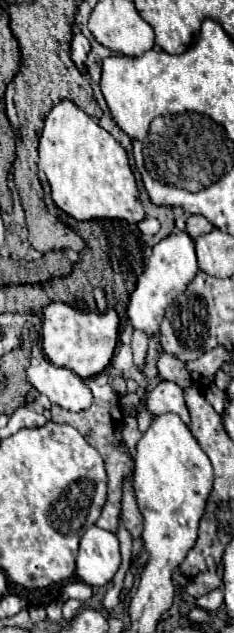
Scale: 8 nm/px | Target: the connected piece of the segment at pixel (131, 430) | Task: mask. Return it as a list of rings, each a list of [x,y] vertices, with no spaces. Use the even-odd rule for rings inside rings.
[[[125,417],[122,424],[122,437],[124,437],[126,445],[128,445],[130,454],[132,455],[132,457],[134,457],[136,455],[136,443],[140,441],[142,433],[138,431],[138,424],[136,418]]]

